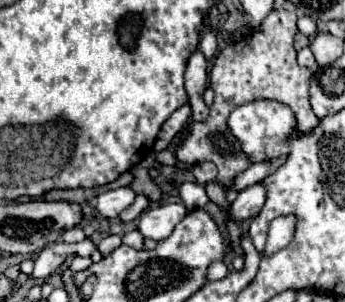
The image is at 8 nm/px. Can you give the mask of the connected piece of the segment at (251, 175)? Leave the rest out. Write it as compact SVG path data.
M278 157L278 161L270 161L270 165L266 165L266 161L258 161L258 165L252 165L234 181L234 189L240 191L240 189L246 189L248 185L260 183L262 177L266 177L266 173L274 173L274 169L282 165L282 161L286 161L286 157Z

